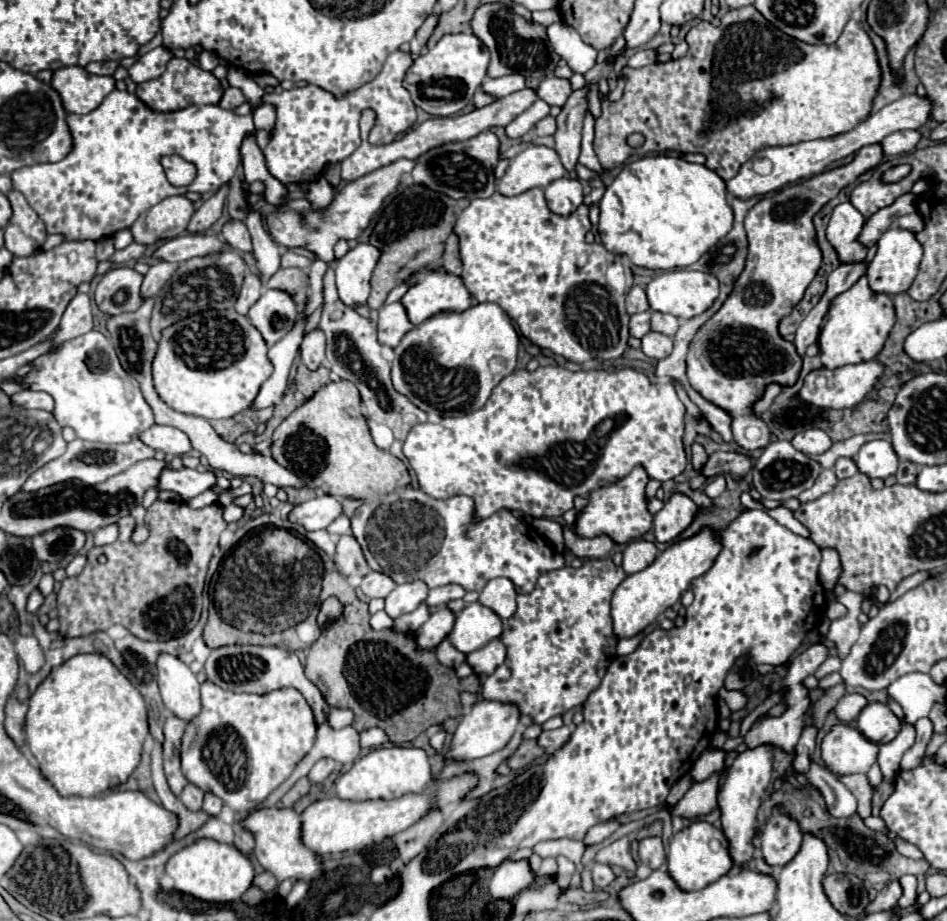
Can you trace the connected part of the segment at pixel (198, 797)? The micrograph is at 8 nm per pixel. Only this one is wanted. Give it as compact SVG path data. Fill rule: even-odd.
M186 784L186 788L180 794L180 800L190 810L200 810L202 808L202 798L204 798L204 792L194 784Z

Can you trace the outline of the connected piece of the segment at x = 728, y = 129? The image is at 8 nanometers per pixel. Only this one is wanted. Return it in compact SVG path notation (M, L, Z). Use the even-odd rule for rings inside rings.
M754 6L728 10L720 22L720 26L712 26L710 22L696 24L694 32L686 34L690 48L678 60L654 62L636 70L626 66L622 70L626 78L624 96L618 102L602 102L602 116L596 120L594 150L604 170L620 166L632 154L698 152L706 156L710 170L722 180L730 180L754 152L766 146L788 146L838 136L868 118L880 82L880 66L872 40L858 22L850 20L840 38L830 46L810 46L786 36ZM632 132L644 134L646 142L640 148L626 144L626 136Z

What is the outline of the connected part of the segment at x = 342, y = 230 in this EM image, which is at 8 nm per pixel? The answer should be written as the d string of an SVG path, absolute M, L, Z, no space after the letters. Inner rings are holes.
M398 160L390 166L378 168L354 182L350 182L344 188L336 190L336 196L326 212L314 212L306 200L290 200L286 206L278 208L274 214L266 218L272 240L282 246L306 246L312 250L318 258L332 262L334 260L334 244L338 238L358 238L362 230L372 220L374 212L382 206L384 198L390 196L396 190L396 184L400 182L400 176L404 172L410 172L414 168L416 160Z

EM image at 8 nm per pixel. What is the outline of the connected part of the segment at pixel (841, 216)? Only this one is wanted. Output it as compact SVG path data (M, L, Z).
M838 204L832 212L826 236L836 248L842 262L860 262L866 256L866 248L856 240L864 224L864 216L850 204Z

